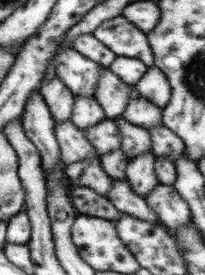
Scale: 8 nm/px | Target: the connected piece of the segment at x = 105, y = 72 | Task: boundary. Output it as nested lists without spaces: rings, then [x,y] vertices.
[[[108,67],[100,70],[99,78],[94,88],[94,96],[105,112],[106,119],[121,118],[127,103],[129,103],[130,85],[124,83]]]

